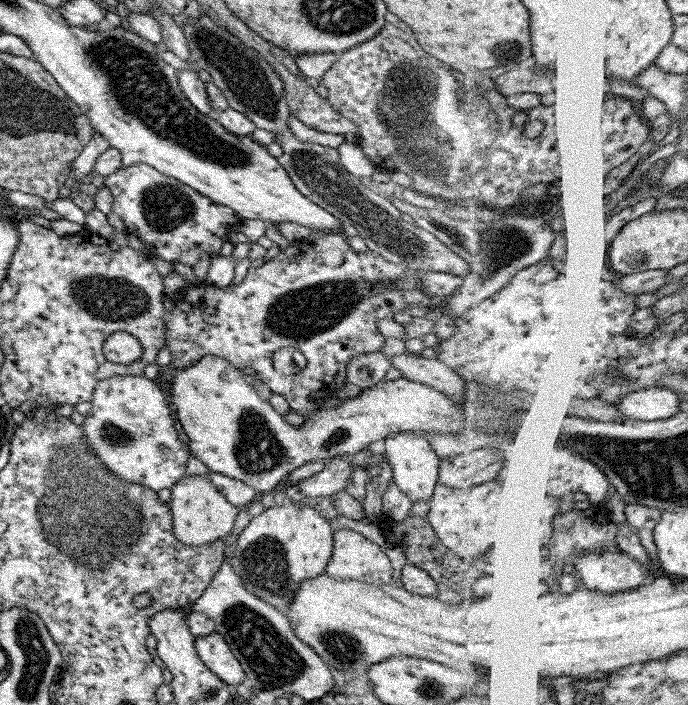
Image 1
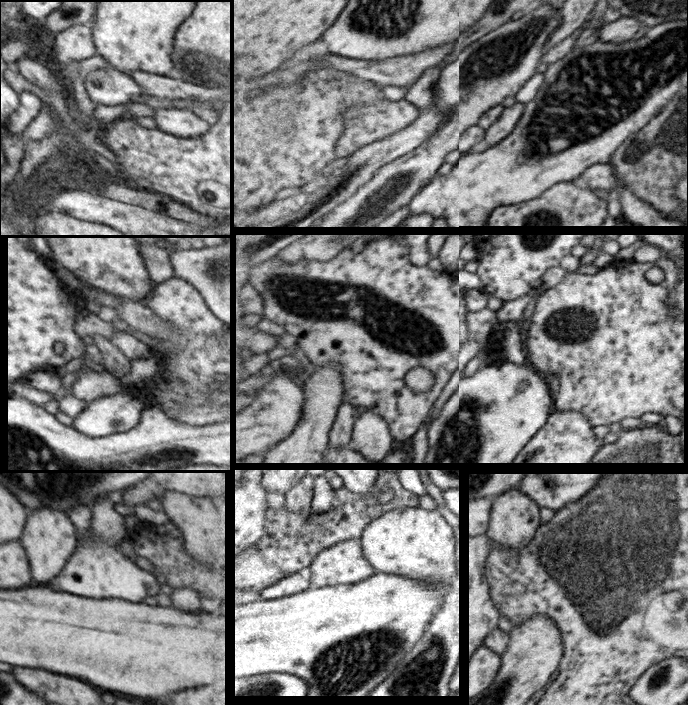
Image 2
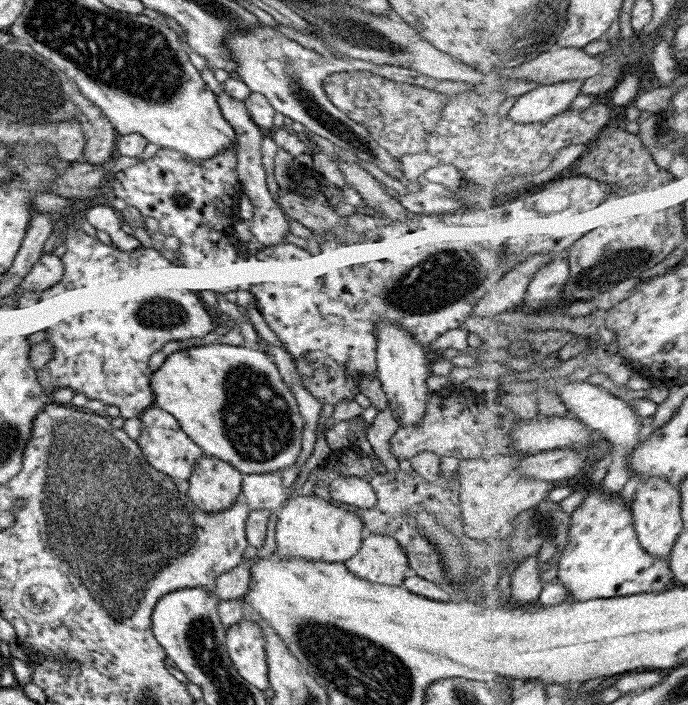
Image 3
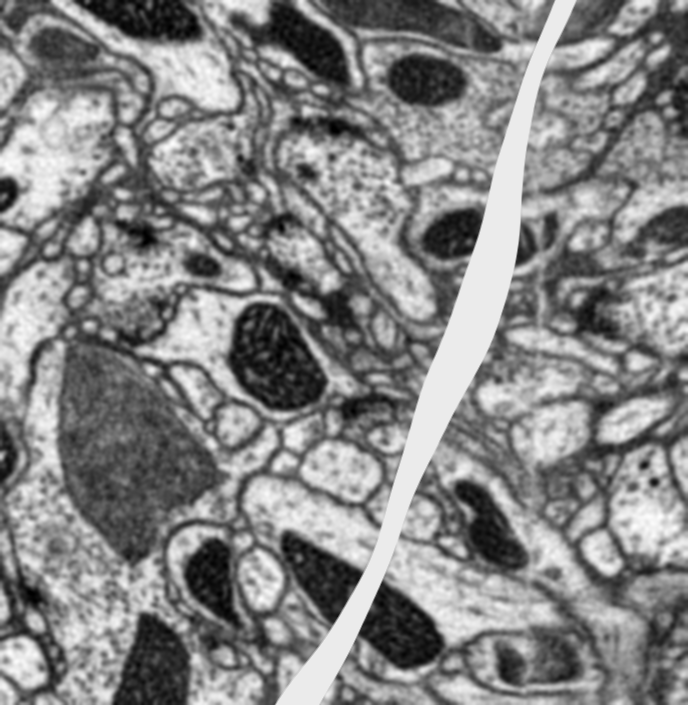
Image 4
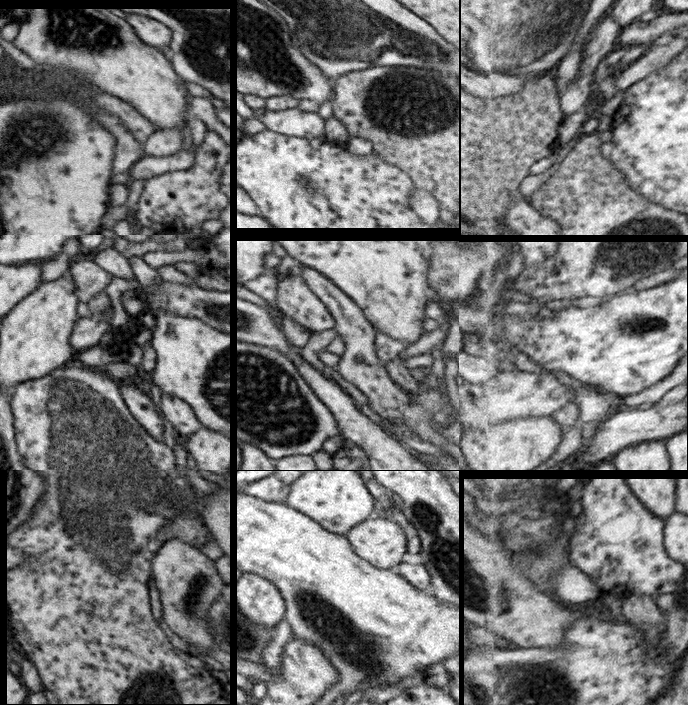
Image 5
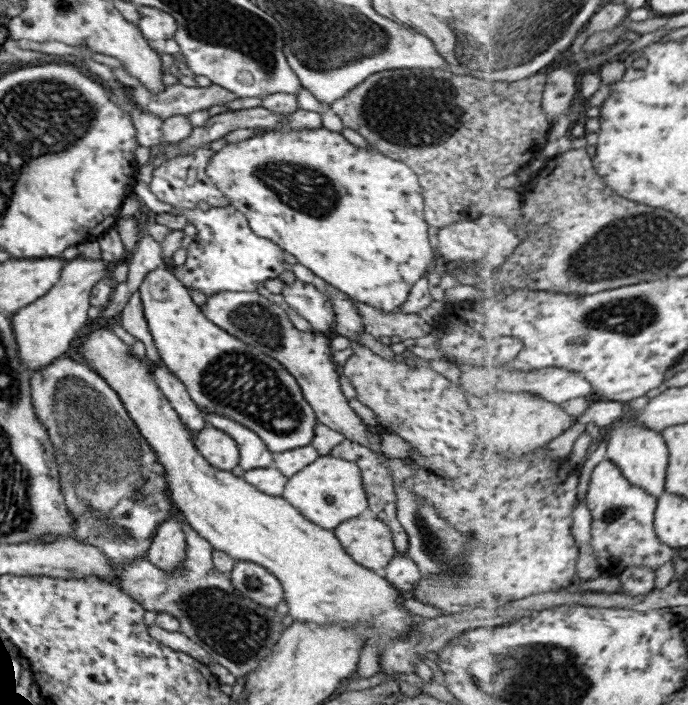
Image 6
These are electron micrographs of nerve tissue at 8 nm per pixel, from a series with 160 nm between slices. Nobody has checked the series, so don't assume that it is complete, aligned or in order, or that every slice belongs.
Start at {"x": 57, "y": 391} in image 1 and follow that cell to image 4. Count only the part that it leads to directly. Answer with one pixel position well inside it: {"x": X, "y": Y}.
{"x": 154, "y": 261}

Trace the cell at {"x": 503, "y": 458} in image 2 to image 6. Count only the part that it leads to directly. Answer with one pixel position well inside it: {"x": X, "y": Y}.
{"x": 222, "y": 375}

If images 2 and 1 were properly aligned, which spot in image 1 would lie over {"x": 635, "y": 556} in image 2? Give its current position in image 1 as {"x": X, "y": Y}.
{"x": 71, "y": 519}

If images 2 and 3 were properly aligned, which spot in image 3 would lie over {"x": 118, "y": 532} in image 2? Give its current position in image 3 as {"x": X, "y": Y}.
{"x": 591, "y": 526}

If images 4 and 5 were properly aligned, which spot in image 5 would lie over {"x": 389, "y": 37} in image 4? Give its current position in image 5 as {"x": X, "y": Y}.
{"x": 363, "y": 63}

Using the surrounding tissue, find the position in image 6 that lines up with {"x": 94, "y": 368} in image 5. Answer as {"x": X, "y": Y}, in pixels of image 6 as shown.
{"x": 94, "y": 369}

